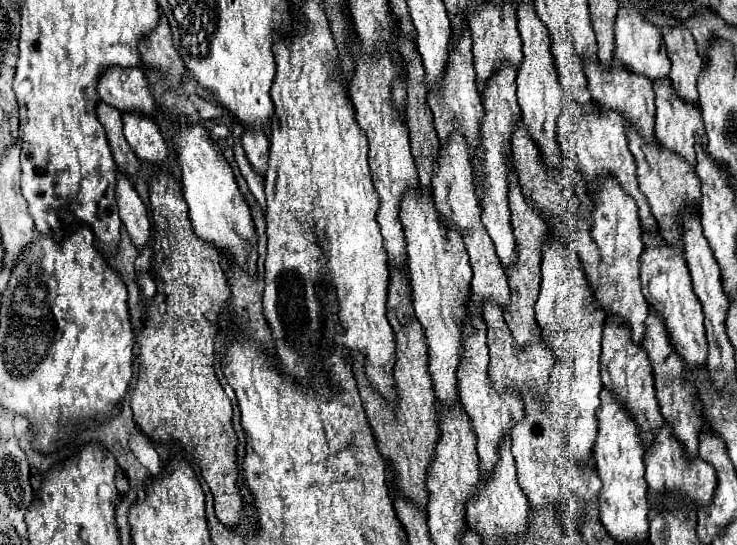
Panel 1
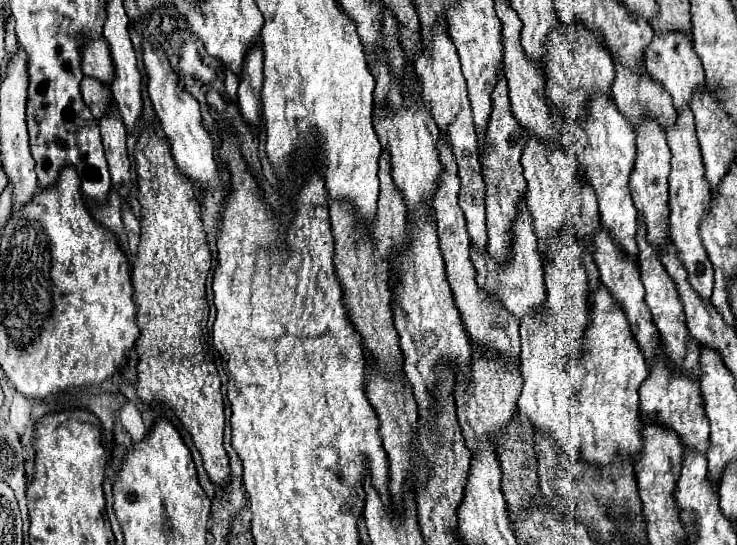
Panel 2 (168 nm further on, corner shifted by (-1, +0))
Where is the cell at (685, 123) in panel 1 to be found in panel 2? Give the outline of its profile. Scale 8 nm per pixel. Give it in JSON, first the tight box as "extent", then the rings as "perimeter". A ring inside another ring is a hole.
{"extent":[646,35,704,111],"perimeter":[[[654,35],[652,43],[648,45],[646,71],[660,87],[664,87],[670,93],[676,111],[680,111],[692,101],[694,87],[704,85],[704,71],[700,67],[700,59],[696,59],[692,43],[688,43],[688,39],[680,39],[680,35]]]}

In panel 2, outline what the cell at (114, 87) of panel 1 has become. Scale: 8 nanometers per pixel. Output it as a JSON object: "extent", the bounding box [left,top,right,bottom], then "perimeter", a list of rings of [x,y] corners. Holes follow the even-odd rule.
{"extent":[82,39,114,85],"perimeter":[[[106,39],[84,43],[84,59],[82,59],[84,75],[110,85],[114,81],[114,61],[110,55],[110,47]]]}

